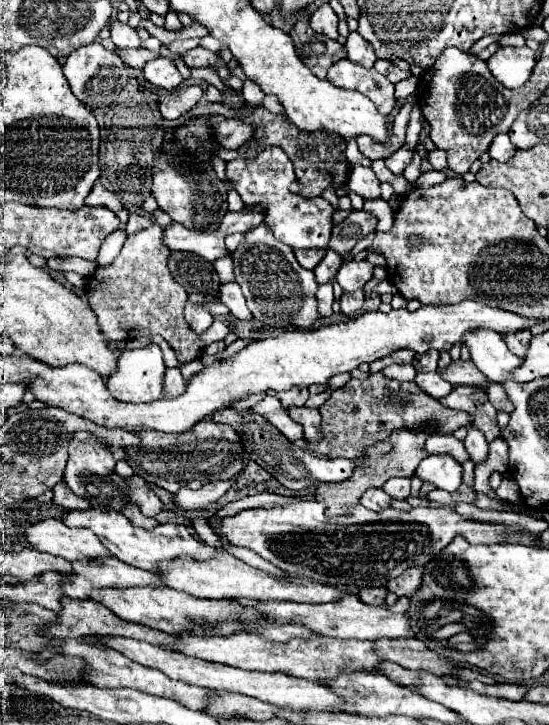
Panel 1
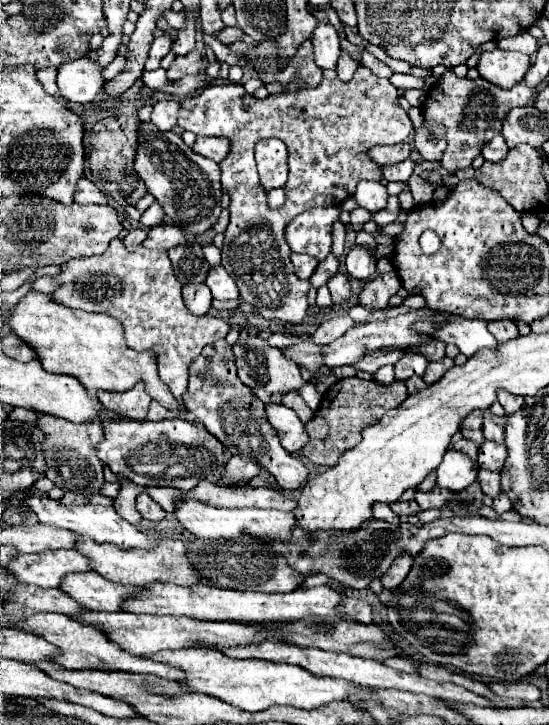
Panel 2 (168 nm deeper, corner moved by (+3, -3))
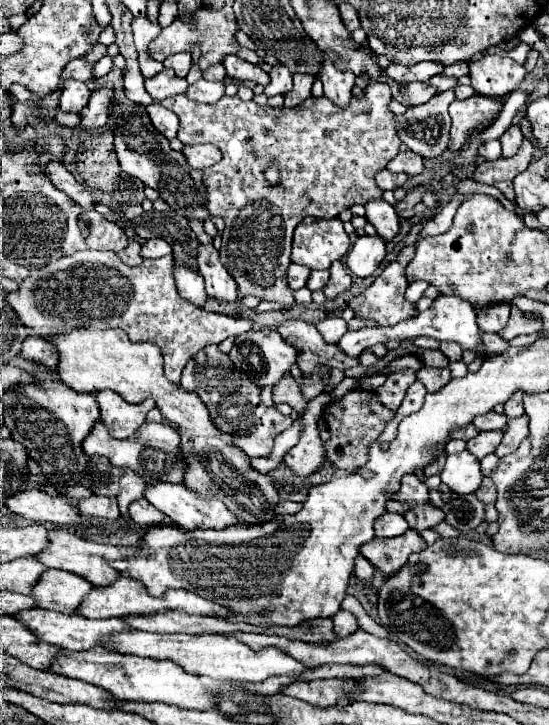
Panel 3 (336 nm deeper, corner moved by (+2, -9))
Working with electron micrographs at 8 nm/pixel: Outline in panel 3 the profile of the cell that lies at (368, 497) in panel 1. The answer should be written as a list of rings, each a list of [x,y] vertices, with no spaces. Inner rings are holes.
[[[383,513],[375,523],[375,537],[397,537],[409,529],[407,521],[399,513]]]

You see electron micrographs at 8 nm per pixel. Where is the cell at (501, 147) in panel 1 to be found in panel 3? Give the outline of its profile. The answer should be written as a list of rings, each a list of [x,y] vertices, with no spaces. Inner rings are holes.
[[[485,141],[479,147],[479,155],[483,155],[487,161],[495,161],[501,157],[501,143],[499,141]]]

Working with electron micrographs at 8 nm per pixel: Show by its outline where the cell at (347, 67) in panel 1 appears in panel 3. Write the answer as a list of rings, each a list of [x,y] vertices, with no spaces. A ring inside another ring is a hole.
[[[367,83],[365,87],[365,93],[363,97],[353,97],[351,99],[351,105],[347,109],[341,109],[337,107],[335,103],[329,103],[329,99],[325,97],[309,97],[305,103],[301,103],[299,107],[293,107],[293,109],[287,109],[287,107],[267,107],[267,105],[257,105],[255,101],[241,101],[239,97],[221,97],[217,103],[213,105],[207,105],[207,103],[197,103],[193,99],[189,99],[187,95],[173,95],[165,101],[161,101],[163,107],[167,107],[169,111],[173,111],[177,117],[179,117],[179,133],[177,133],[177,139],[183,143],[183,145],[199,145],[199,143],[213,143],[221,149],[223,153],[223,159],[219,163],[215,163],[213,167],[207,167],[203,169],[203,183],[205,183],[205,189],[207,189],[207,203],[205,203],[205,209],[209,211],[211,217],[223,217],[225,221],[225,229],[223,229],[223,247],[221,247],[221,263],[225,263],[225,269],[233,275],[233,279],[237,281],[237,287],[239,287],[239,293],[245,297],[245,295],[255,295],[259,299],[265,299],[265,301],[277,301],[281,305],[287,305],[287,307],[293,307],[295,305],[295,299],[293,299],[293,291],[289,289],[289,285],[285,283],[285,271],[291,263],[291,239],[293,239],[293,231],[295,227],[307,217],[321,217],[321,219],[331,219],[331,217],[337,217],[343,209],[349,209],[353,207],[355,203],[369,203],[373,199],[381,199],[383,197],[383,191],[379,187],[375,187],[375,173],[379,169],[385,169],[385,165],[399,153],[399,147],[401,147],[401,141],[397,139],[397,129],[395,129],[395,123],[393,123],[393,113],[389,111],[389,87],[385,87],[385,83]],[[271,163],[277,163],[277,169],[279,169],[279,183],[277,185],[271,185],[265,175],[263,175],[263,165],[271,165]]]

